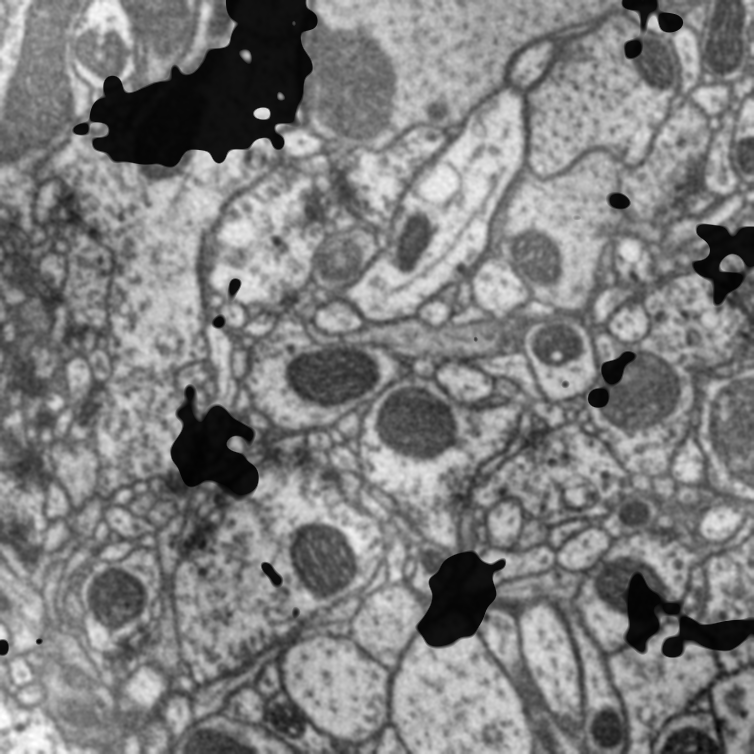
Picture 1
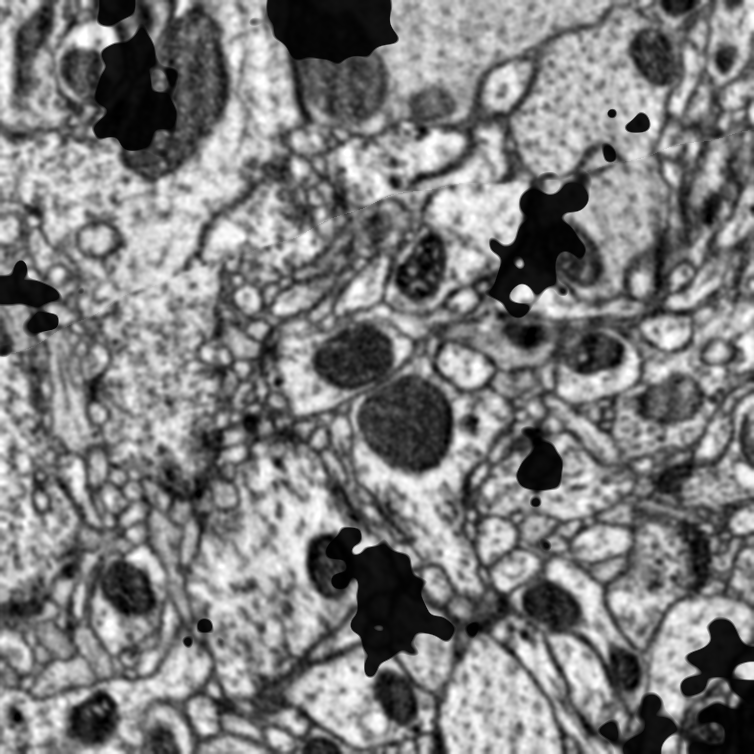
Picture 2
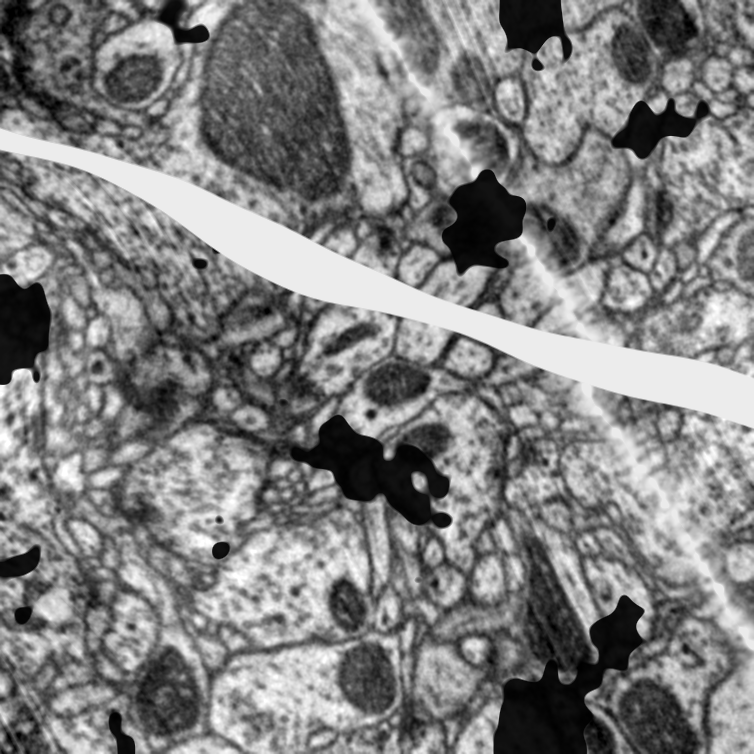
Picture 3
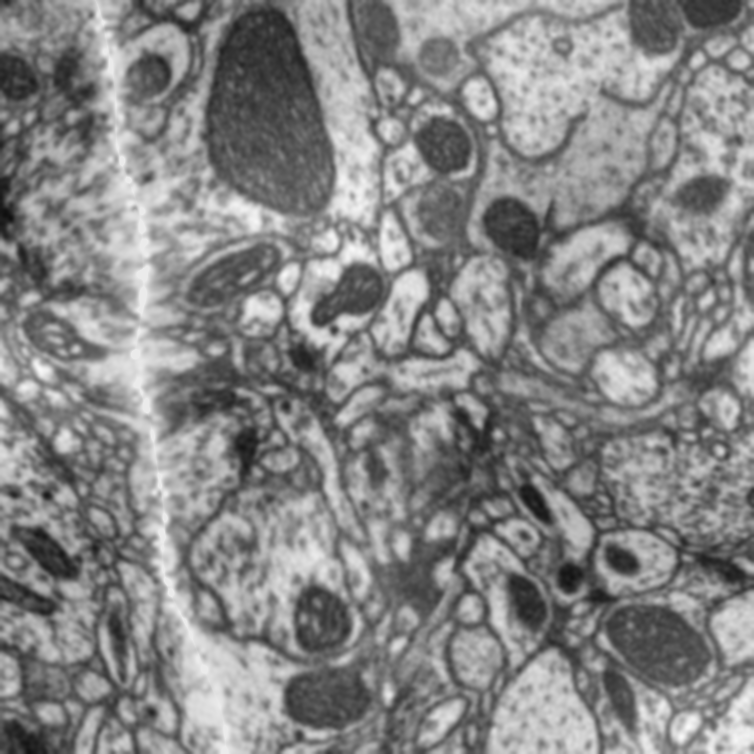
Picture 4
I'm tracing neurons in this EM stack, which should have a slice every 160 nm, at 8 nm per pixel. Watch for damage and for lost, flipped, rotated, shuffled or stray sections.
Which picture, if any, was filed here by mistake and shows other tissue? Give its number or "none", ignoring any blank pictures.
none

